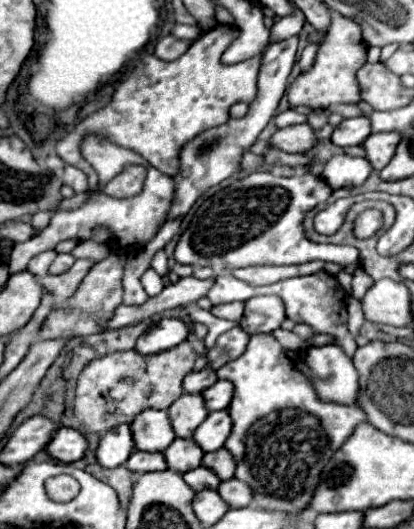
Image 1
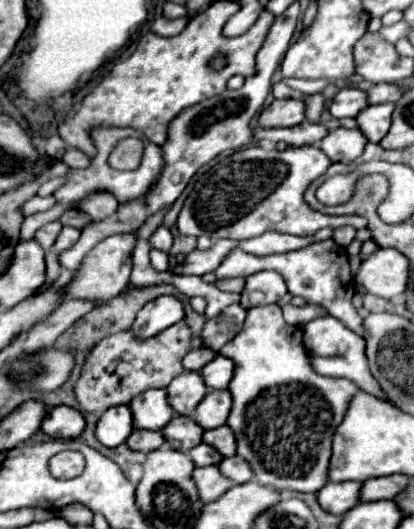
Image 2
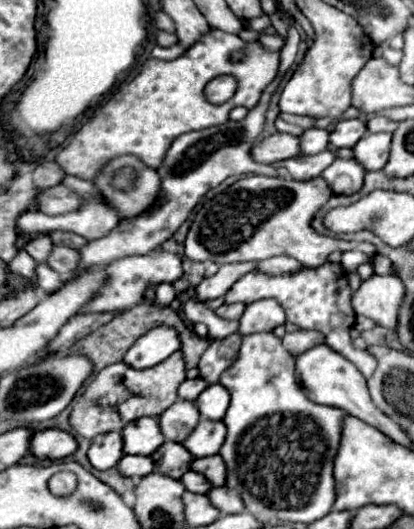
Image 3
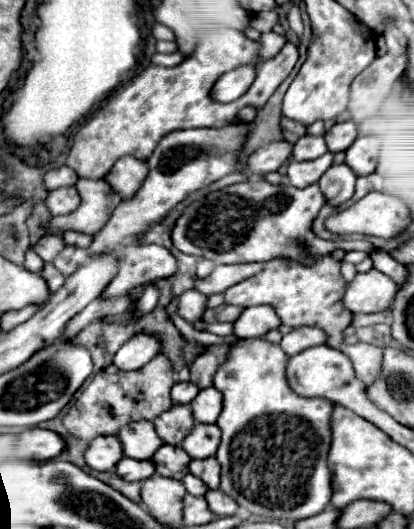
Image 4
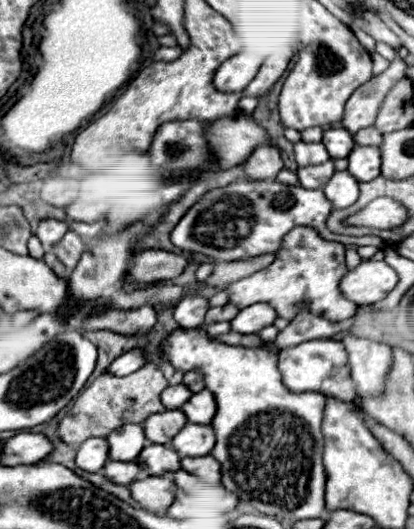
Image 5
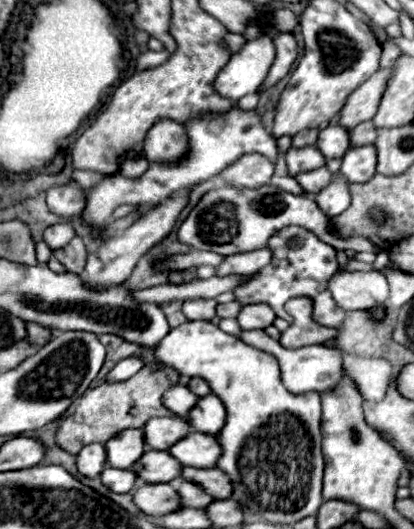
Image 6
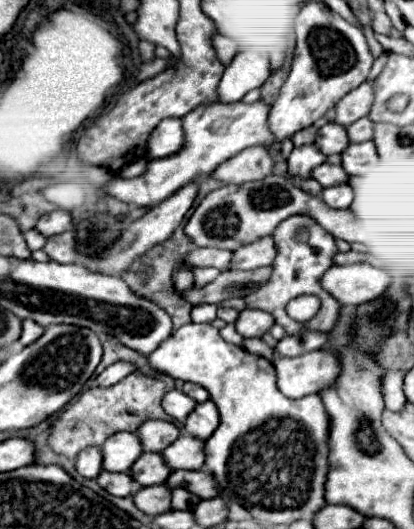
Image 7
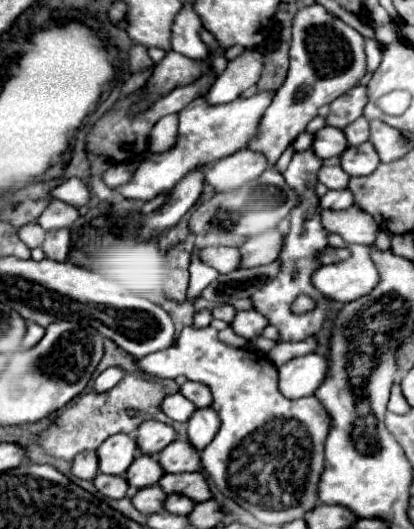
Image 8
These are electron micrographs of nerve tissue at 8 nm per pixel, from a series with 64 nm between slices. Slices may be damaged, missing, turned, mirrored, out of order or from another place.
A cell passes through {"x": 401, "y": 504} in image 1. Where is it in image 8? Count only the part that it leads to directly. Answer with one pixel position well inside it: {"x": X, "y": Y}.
{"x": 324, "y": 521}

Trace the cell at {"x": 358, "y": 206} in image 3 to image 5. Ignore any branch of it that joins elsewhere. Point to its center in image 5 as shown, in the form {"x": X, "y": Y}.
{"x": 384, "y": 214}

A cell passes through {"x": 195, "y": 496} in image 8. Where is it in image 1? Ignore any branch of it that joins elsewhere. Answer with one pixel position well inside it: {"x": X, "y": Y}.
{"x": 221, "y": 461}

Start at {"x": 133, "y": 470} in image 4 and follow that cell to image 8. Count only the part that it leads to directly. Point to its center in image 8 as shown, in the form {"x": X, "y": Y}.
{"x": 114, "y": 488}

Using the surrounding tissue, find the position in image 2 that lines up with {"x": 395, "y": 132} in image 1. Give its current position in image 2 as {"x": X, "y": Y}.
{"x": 393, "y": 102}

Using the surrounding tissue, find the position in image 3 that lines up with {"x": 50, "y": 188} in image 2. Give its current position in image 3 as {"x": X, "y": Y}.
{"x": 36, "y": 209}

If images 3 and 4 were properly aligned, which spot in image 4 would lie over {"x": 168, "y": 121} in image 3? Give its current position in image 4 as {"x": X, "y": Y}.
{"x": 165, "y": 120}

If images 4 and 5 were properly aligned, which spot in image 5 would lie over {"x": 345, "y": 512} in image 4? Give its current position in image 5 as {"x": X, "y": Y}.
{"x": 337, "y": 520}

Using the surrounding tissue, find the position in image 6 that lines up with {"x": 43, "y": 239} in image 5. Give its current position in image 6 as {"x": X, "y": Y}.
{"x": 51, "y": 250}

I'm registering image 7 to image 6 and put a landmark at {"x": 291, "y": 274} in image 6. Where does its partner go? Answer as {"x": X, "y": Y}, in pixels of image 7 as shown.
{"x": 294, "y": 273}

